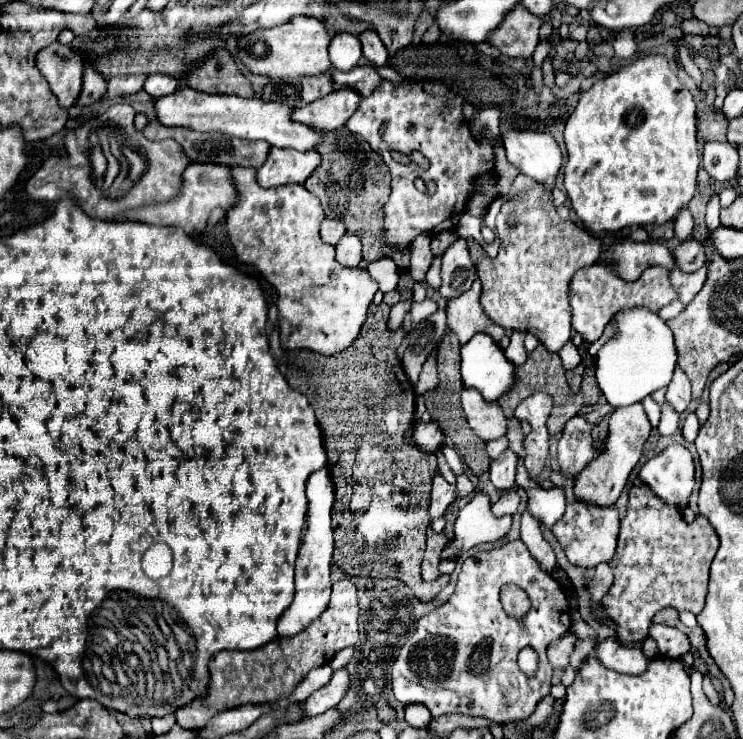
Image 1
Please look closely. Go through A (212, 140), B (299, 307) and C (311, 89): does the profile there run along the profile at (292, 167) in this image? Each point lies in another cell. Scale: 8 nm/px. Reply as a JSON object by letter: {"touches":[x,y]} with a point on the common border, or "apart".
{"A":{"touches":[266,158]},"B":{"touches":[275,186]},"C":"apart"}

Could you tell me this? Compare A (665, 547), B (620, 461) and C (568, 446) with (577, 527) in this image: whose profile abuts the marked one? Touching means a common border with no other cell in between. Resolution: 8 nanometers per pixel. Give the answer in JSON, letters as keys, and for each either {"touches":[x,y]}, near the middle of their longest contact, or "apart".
{"A":{"touches":[616,541]},"B":{"touches":[594,503]},"C":"apart"}

